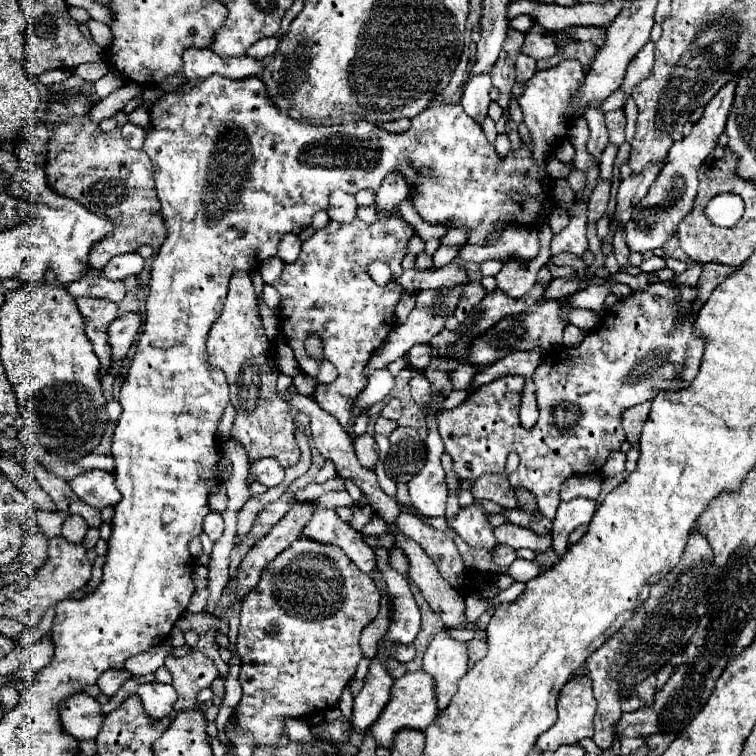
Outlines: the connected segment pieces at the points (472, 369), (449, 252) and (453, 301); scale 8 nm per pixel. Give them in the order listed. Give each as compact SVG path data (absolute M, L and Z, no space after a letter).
M460 364L454 372L444 372L450 380L452 380L452 386L458 388L458 390L466 390L474 378L474 374L481 370L480 367Z
M442 246L442 248L438 248L436 250L436 254L434 254L434 264L432 264L432 268L442 268L442 266L446 266L446 264L450 264L456 256L454 256L454 252L458 252L458 248L460 246Z
M458 284L454 288L440 288L440 290L422 290L416 294L416 308L410 312L408 320L402 326L395 326L388 335L386 343L371 357L365 367L365 373L368 377L372 372L379 369L387 368L390 362L404 356L414 344L422 344L422 342L430 342L430 338L434 334L438 334L446 320L454 314L460 298L462 298L462 290L466 288L466 284Z

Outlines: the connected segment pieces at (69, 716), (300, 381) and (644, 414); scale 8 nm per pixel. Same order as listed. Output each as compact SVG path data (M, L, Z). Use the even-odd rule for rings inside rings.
M88 694L70 696L70 700L62 702L60 720L66 732L70 732L74 738L92 740L104 726L102 704Z
M298 374L298 376L294 376L294 386L296 386L296 392L300 392L304 396L314 396L316 380L312 380L306 374Z
M644 402L644 404L636 404L628 410L624 410L622 414L622 426L624 426L624 432L626 432L626 438L628 442L638 448L638 438L642 434L642 428L648 420L648 412L650 412L650 402Z

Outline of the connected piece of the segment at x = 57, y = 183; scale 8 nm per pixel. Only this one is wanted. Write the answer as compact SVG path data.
M70 120L58 126L54 136L48 144L48 160L46 160L46 178L48 184L56 192L66 192L66 196L78 200L82 206L86 206L90 212L104 216L112 222L114 230L110 236L106 236L102 242L94 244L90 250L90 264L98 270L102 270L110 258L126 252L136 252L140 246L150 244L152 248L160 248L162 240L166 238L166 224L160 212L158 196L154 196L154 170L150 164L150 158L146 152L130 150L120 134L120 130L102 132L98 124L86 122L86 120Z

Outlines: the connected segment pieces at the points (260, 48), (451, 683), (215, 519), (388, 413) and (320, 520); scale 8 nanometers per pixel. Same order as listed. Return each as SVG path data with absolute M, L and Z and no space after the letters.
M272 36L272 38L266 38L266 40L260 40L260 42L256 42L254 46L250 46L248 48L248 56L250 58L256 58L256 60L262 60L262 58L266 58L266 56L270 56L270 54L274 54L276 52L276 48L278 48L278 38L276 36Z
M446 632L436 634L422 658L422 670L434 680L438 710L446 710L458 690L460 678L468 672L464 642L452 640Z
M208 514L204 522L204 532L210 536L212 542L216 542L224 534L224 518L220 514Z
M390 398L384 406L384 410L380 412L384 418L390 418L390 420L398 420L400 414L402 414L402 406L400 406L400 400L398 398Z
M318 508L312 516L312 522L306 526L306 534L302 536L314 538L318 542L338 544L366 574L372 574L376 566L374 548L364 542L362 532L354 530L336 514L336 508Z

